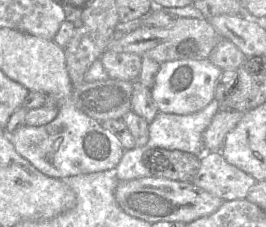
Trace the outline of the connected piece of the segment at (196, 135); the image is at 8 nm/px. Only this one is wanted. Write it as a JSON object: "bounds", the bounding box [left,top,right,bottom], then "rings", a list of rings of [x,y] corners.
{"bounds":[142,100,220,157],"rings":[[[218,100],[207,105],[203,110],[189,115],[158,113],[148,125],[149,140],[142,147],[179,150],[201,157],[205,153],[202,136],[213,117],[220,110]]]}

